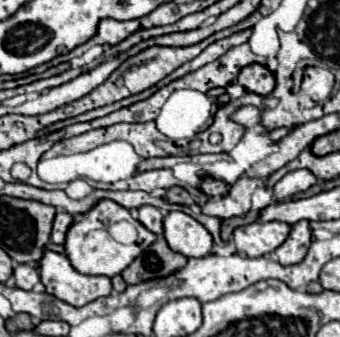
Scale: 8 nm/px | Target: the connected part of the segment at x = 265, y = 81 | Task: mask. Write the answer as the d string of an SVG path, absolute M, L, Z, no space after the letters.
M253 63L253 65L247 65L247 67L241 69L241 73L237 77L237 83L243 85L247 91L265 97L265 95L269 95L273 91L275 77L265 65Z

